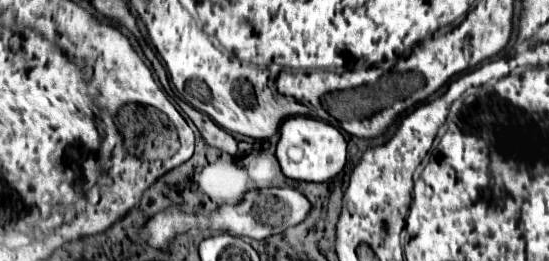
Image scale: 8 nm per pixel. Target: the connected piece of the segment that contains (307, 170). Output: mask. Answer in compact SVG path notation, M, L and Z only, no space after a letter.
M289 117L283 121L279 133L281 133L281 139L277 143L275 155L279 159L279 165L285 177L295 181L323 183L335 177L343 169L345 157L347 157L347 143L333 125L311 117Z

